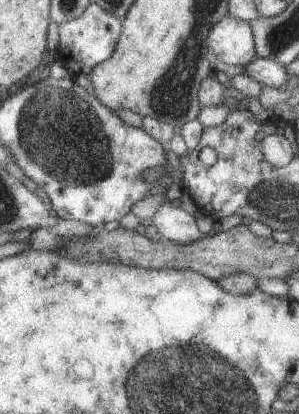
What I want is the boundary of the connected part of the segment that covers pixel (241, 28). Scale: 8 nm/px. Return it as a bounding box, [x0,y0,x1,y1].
[208,16,257,67]

